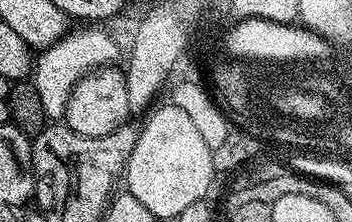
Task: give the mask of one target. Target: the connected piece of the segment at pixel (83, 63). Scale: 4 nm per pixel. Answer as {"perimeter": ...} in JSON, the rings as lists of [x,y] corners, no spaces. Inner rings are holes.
{"perimeter":[[[89,24],[84,27],[86,30],[70,29],[58,40],[54,46],[46,46],[40,51],[35,62],[35,81],[37,91],[43,100],[45,117],[49,120],[57,120],[64,115],[65,105],[69,99],[69,92],[78,78],[96,70],[102,66],[116,63],[117,42],[105,30],[97,30],[96,25]]]}

